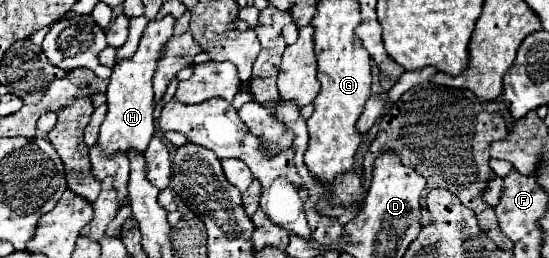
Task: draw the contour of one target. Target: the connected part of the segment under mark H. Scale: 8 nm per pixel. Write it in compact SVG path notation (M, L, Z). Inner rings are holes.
M165 16L163 20L153 20L147 24L145 32L141 34L141 42L133 58L121 60L113 68L113 76L107 88L107 118L101 124L97 146L103 150L105 156L115 152L127 154L129 150L143 154L153 138L155 122L153 122L153 86L151 78L159 64L159 56L163 54L163 44L173 34L173 16Z

